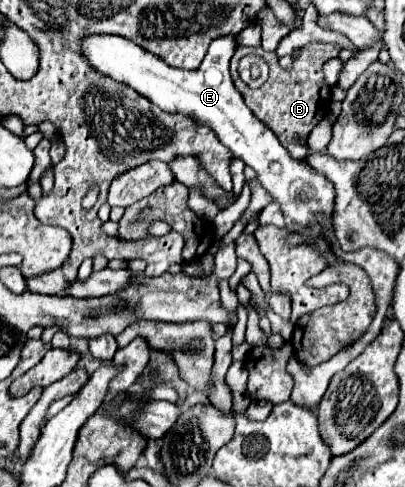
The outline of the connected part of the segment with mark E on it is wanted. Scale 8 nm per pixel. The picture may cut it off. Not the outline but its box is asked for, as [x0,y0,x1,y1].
[82,34,332,228]

